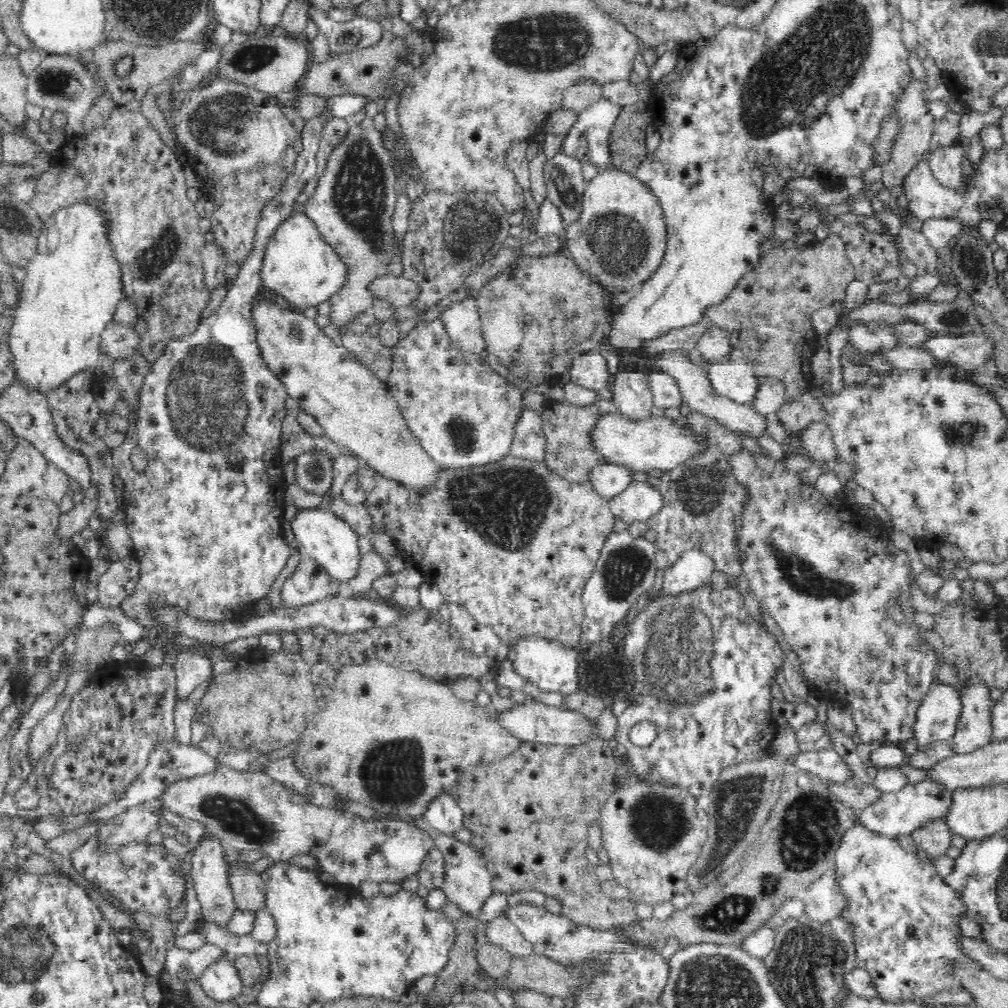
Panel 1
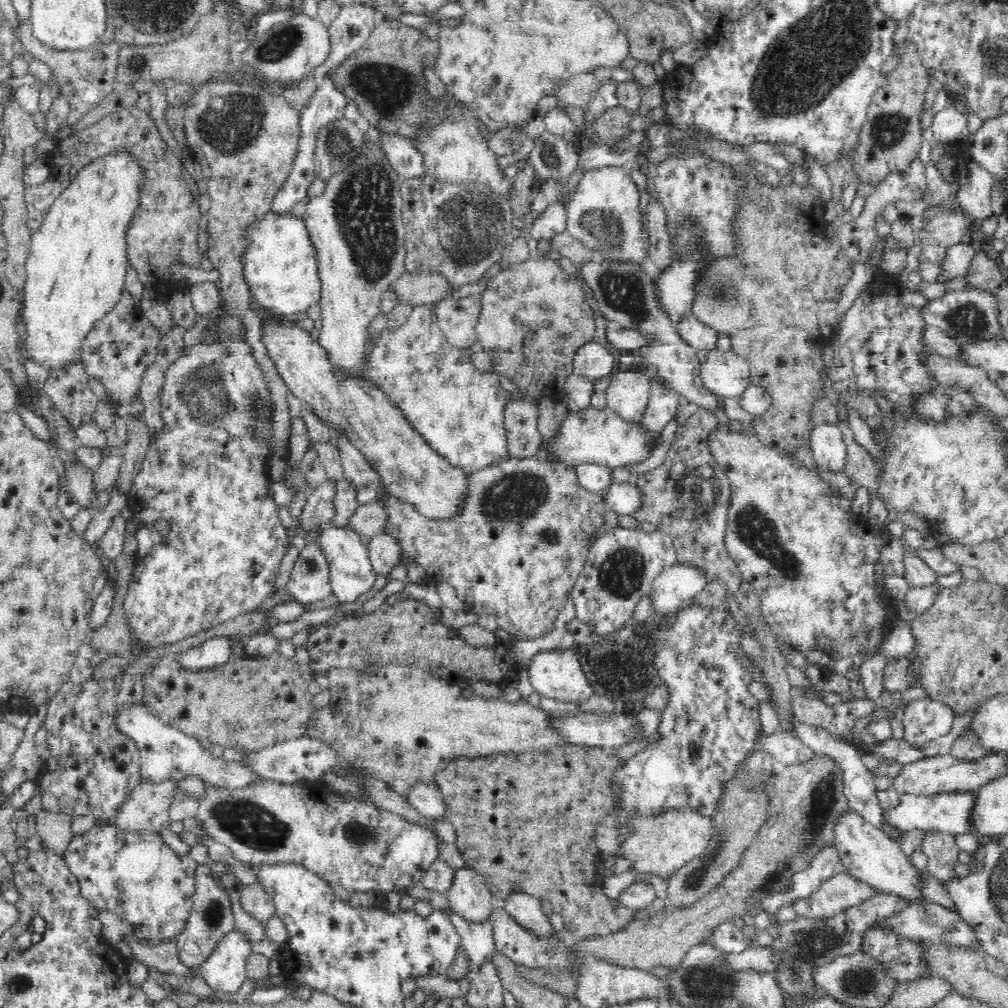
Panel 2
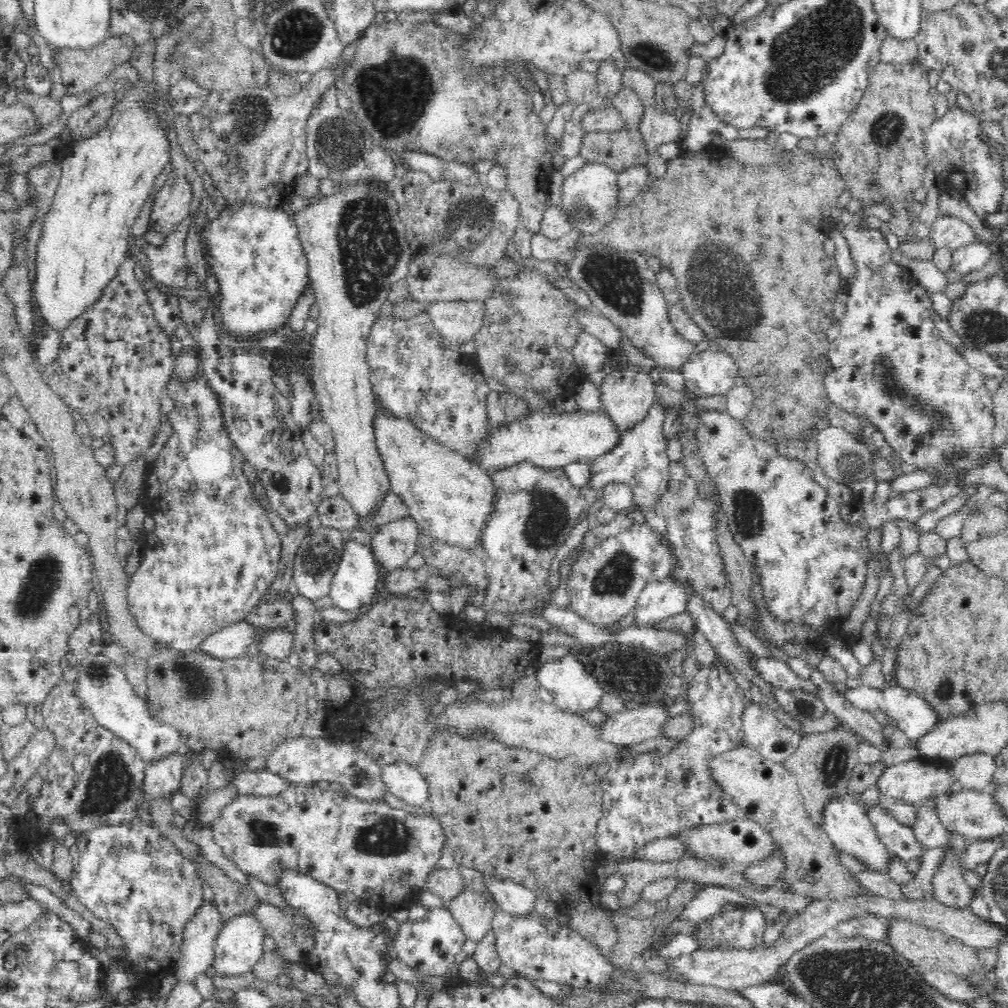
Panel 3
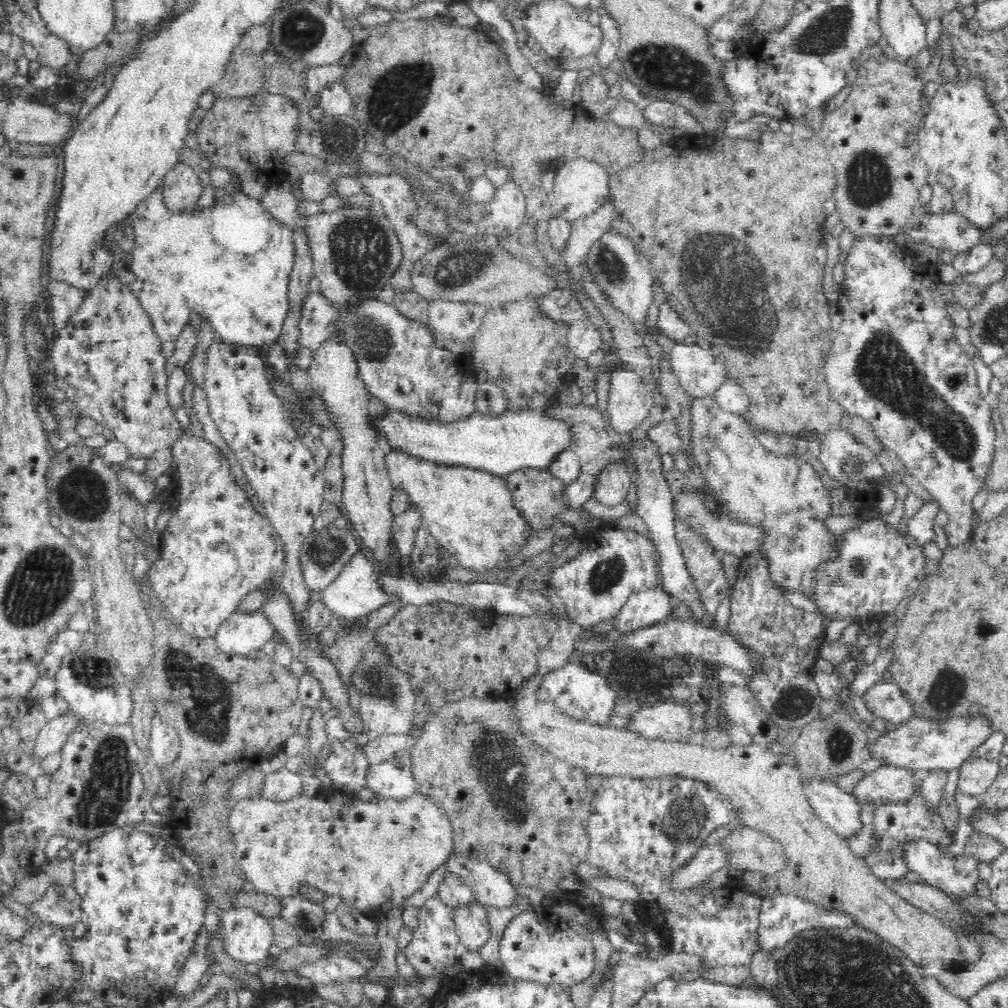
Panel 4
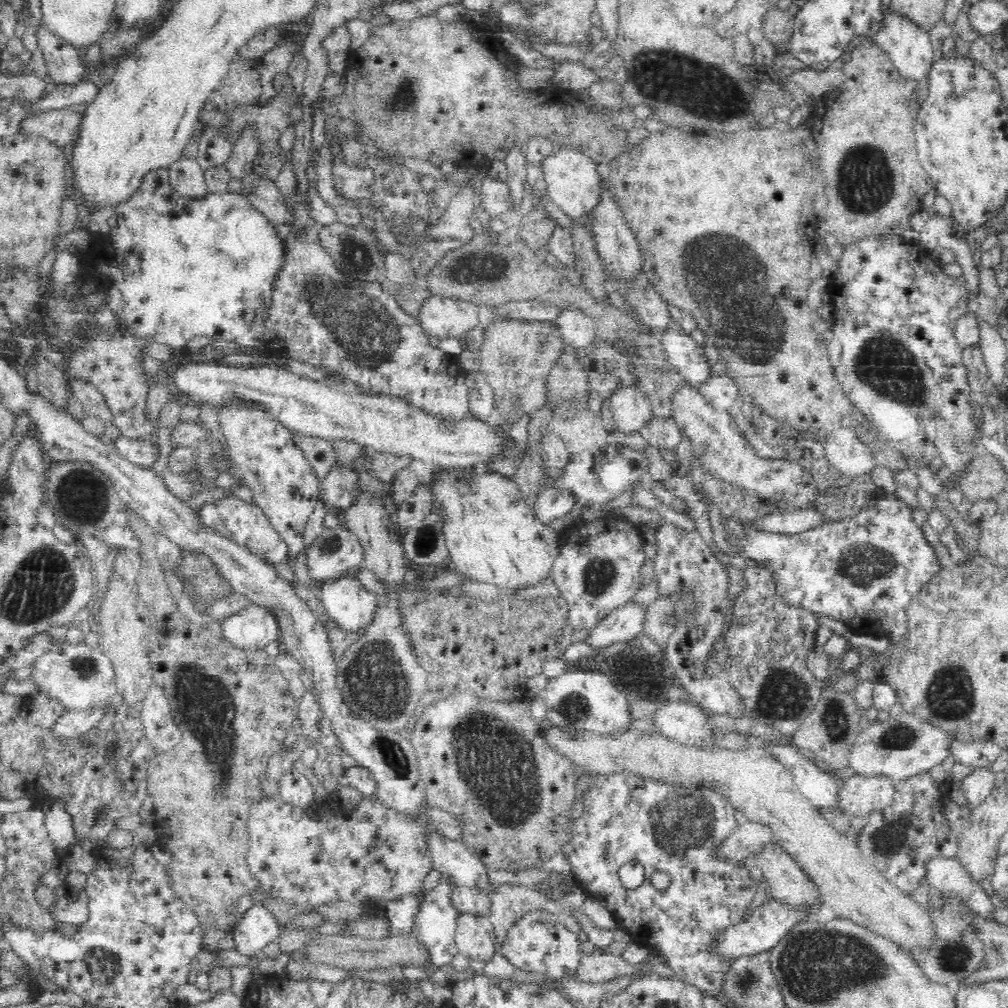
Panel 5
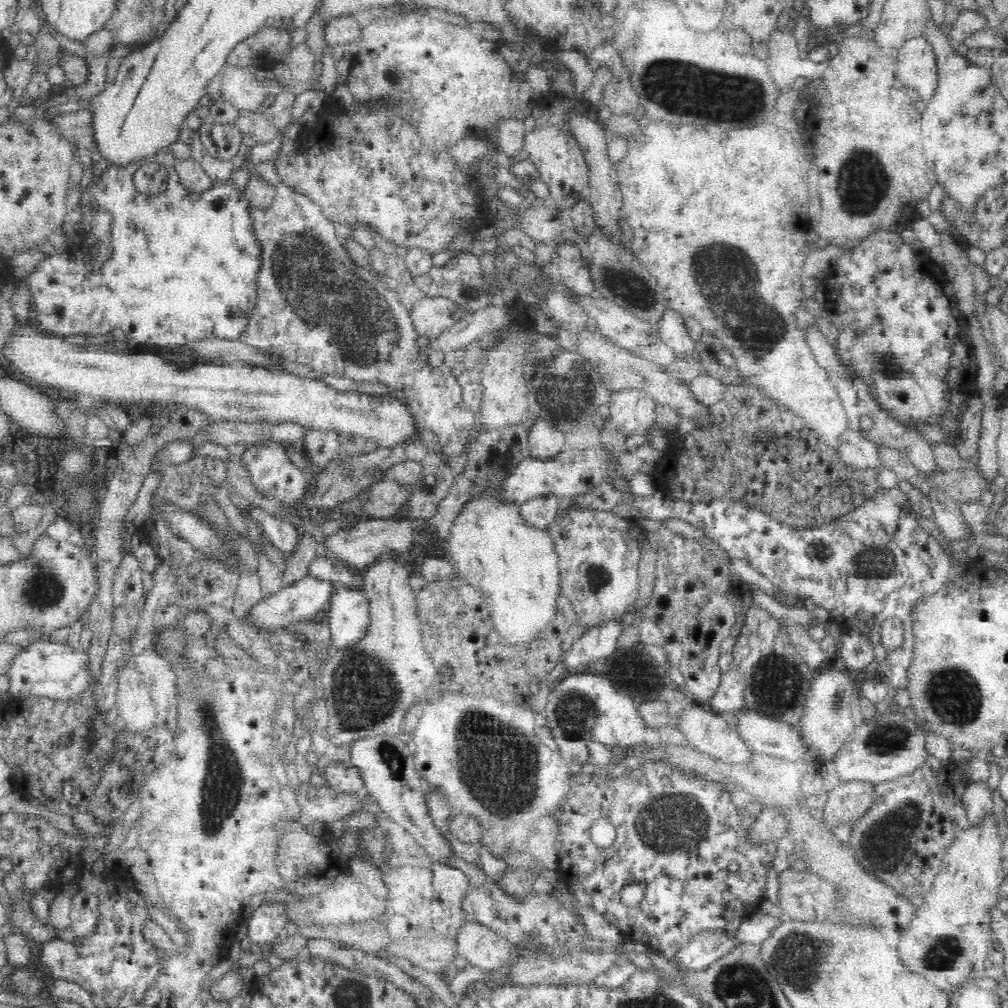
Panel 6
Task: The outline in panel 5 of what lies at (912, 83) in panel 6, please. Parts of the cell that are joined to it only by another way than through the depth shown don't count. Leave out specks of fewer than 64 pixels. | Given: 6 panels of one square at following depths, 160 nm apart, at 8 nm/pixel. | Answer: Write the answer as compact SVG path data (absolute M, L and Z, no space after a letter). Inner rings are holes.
M884 9L882 27L878 35L878 45L889 54L900 76L906 80L915 81L920 86L925 85L926 76L929 75L935 54L928 31L918 28L909 20L895 14L895 12Z

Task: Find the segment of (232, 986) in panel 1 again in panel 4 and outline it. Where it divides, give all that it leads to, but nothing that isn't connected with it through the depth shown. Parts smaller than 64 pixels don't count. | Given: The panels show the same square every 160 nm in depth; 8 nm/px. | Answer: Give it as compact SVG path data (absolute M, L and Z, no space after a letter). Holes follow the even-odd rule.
M238 908L226 910L220 914L222 918L222 934L224 934L224 948L232 958L242 962L252 962L252 969L260 966L270 954L270 946L274 942L274 932L270 920L260 916L252 908Z

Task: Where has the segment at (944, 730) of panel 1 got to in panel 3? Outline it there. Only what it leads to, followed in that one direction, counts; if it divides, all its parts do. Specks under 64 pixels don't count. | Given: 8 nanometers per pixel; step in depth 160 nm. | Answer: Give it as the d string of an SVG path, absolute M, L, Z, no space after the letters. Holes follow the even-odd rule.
M896 683L886 684L883 687L858 686L844 692L846 698L854 703L854 706L866 712L874 712L879 708L895 724L894 728L900 728L910 740L922 736L940 720L940 717L930 708L930 705L916 692L904 688Z

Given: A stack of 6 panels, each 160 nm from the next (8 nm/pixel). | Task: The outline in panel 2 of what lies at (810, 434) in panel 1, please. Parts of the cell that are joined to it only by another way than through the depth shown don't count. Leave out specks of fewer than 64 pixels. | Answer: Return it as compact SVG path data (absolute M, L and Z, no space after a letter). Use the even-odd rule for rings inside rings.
M817 416L811 432L810 444L818 466L828 468L830 472L844 472L847 446L842 430L834 422L820 420Z

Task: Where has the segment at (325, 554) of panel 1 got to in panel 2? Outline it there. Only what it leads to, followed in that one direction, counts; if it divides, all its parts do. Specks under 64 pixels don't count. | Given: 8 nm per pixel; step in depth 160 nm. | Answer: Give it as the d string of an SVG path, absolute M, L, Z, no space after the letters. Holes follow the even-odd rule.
M327 523L326 525L322 524L312 537L320 541L320 545L328 557L332 596L336 596L338 602L352 604L362 594L371 590L374 582L376 582L377 573L372 567L367 546L362 544L360 534L350 527L338 528Z

